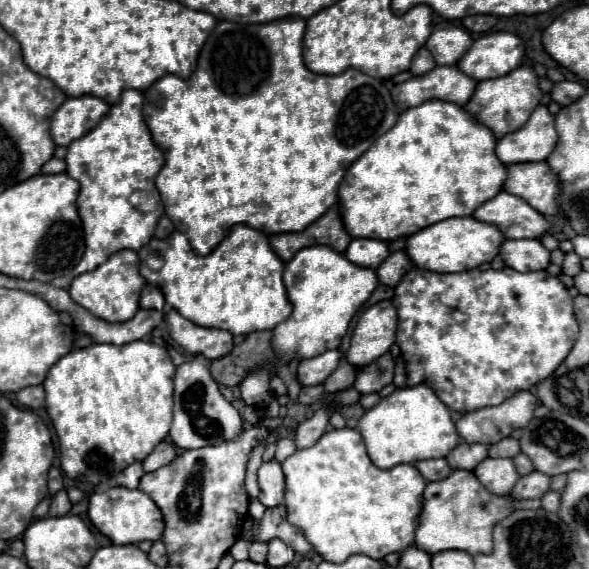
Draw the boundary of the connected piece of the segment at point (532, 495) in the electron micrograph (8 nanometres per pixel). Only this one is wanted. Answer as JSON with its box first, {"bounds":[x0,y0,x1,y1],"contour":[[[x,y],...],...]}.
{"bounds":[511,471,549,499],"contour":[[[533,471],[525,477],[519,477],[511,491],[511,499],[541,499],[549,491],[549,475]]]}

